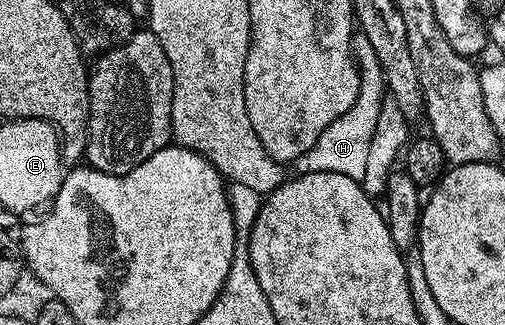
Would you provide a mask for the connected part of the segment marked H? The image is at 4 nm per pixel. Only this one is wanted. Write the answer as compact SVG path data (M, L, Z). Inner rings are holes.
M360 31L354 32L352 43L353 59L357 67L357 74L361 77L359 95L351 107L331 127L327 127L315 139L315 143L301 157L298 157L295 165L301 173L309 172L338 172L340 175L350 176L351 179L360 182L367 171L367 155L371 148L372 136L375 133L375 125L379 120L382 105L387 101L385 76L379 67L379 55L375 55L375 47L371 47L371 39Z

